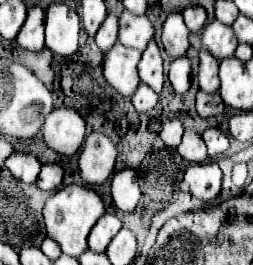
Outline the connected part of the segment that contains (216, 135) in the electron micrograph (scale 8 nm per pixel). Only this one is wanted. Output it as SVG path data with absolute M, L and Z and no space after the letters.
M213 127L213 129L207 129L201 137L203 137L205 145L207 145L207 153L209 153L211 159L223 155L223 153L229 149L229 139L227 139L227 135L225 135L223 131L215 129L215 127Z

